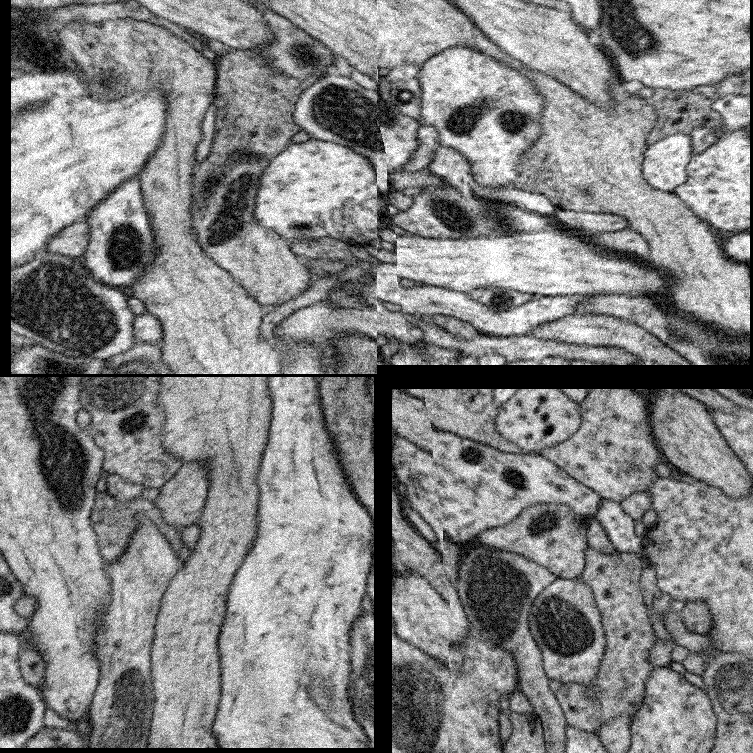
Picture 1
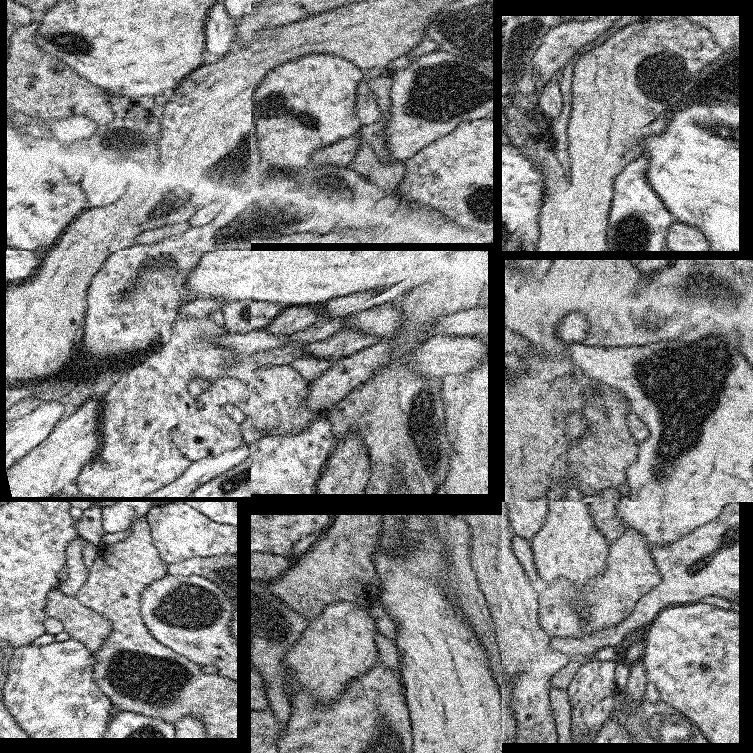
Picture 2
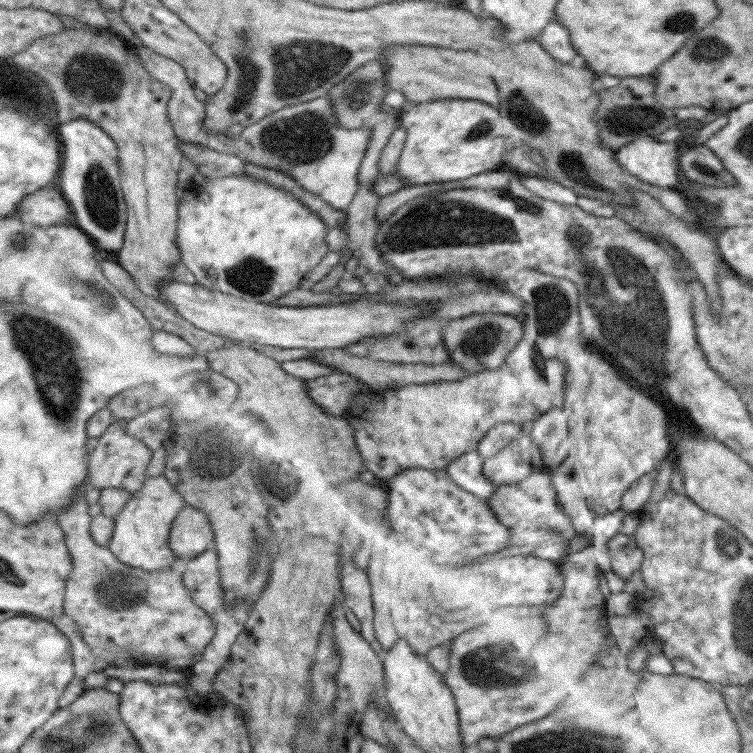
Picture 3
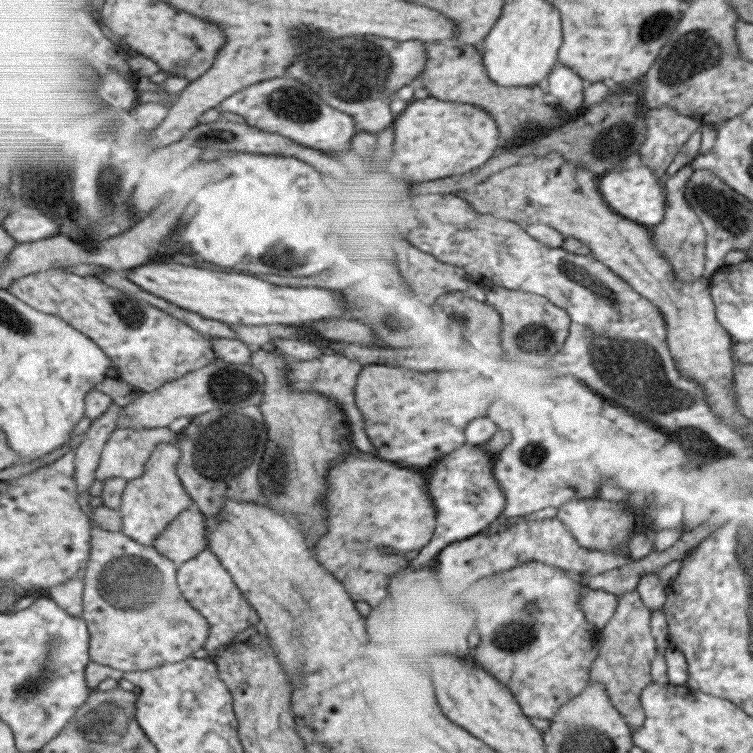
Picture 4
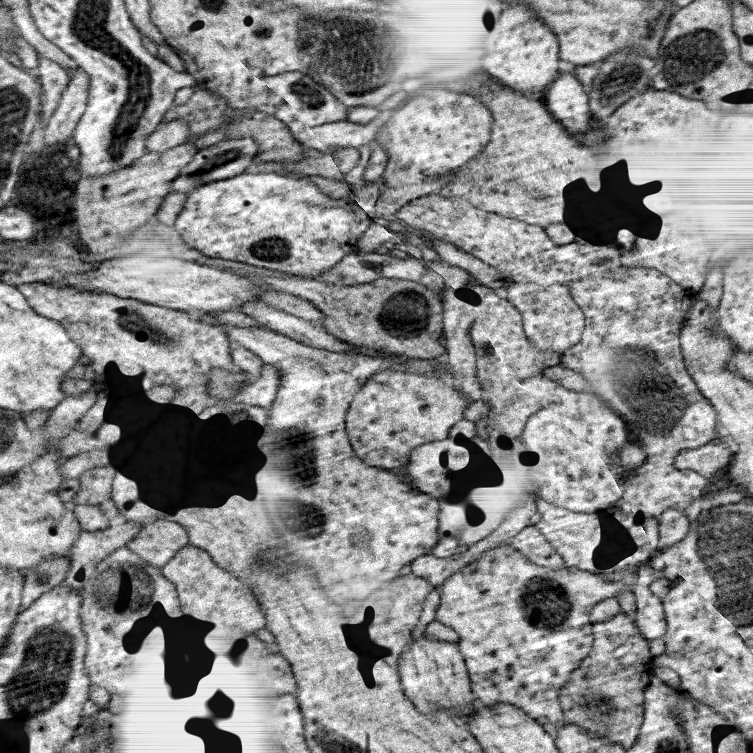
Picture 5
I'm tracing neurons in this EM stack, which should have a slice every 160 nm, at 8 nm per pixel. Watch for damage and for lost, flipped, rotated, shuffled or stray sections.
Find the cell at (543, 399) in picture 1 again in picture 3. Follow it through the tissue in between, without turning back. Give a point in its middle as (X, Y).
(518, 460)

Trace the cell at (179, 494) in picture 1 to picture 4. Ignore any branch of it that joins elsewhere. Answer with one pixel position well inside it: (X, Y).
(184, 538)

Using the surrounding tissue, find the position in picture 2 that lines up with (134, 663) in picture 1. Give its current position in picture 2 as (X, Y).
(568, 643)

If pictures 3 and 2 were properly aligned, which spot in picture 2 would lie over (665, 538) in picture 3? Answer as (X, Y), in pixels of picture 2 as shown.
(39, 533)

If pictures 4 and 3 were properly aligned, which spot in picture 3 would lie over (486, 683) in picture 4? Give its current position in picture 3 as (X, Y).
(446, 711)

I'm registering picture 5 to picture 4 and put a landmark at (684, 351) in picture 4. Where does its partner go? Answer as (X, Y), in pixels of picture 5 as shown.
(692, 346)

